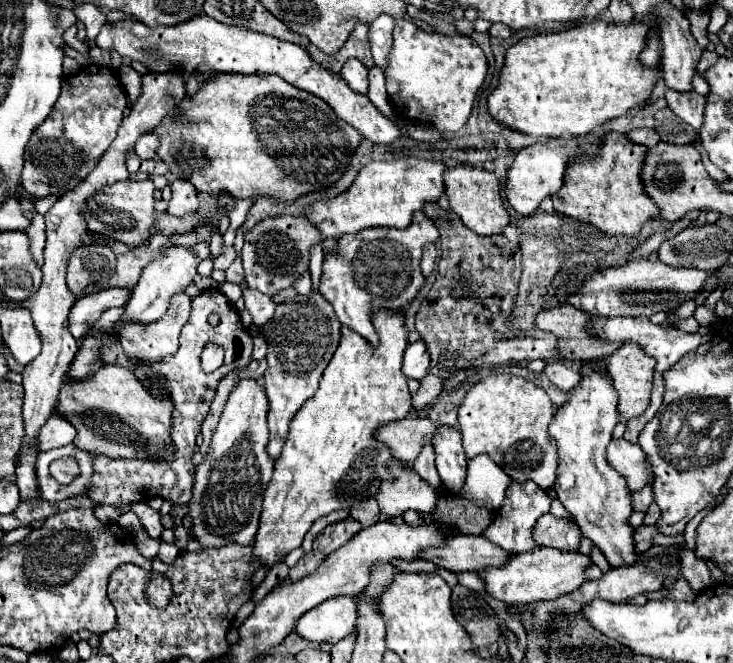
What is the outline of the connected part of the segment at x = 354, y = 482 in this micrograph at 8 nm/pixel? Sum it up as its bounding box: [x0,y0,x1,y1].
[252,308,412,568]

